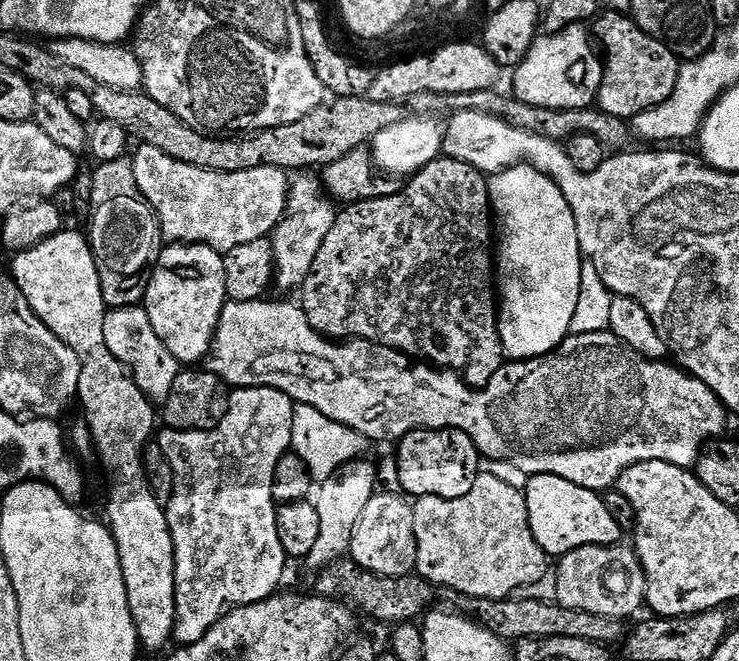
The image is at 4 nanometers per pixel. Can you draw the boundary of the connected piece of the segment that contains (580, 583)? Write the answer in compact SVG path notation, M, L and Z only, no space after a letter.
M620 544L606 546L582 546L559 557L560 569L554 572L556 582L555 603L570 610L586 614L606 614L629 618L645 607L646 578L640 559L631 547Z

